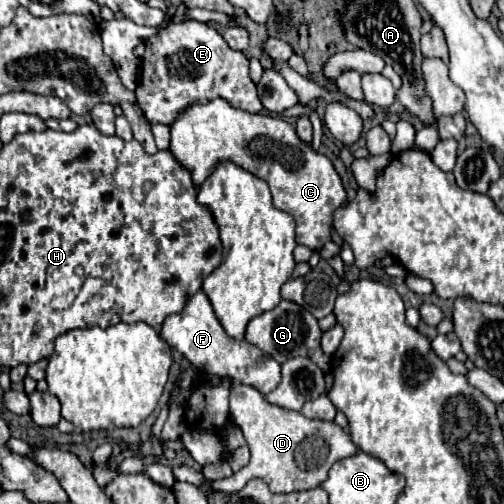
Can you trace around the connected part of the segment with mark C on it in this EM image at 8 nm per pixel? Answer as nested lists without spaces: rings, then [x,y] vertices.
[[[216,98],[208,104],[194,104],[184,110],[176,124],[172,124],[170,132],[170,152],[176,162],[190,172],[194,186],[202,186],[220,162],[234,162],[246,172],[252,172],[268,182],[272,204],[294,216],[296,244],[318,252],[330,240],[332,214],[346,200],[342,180],[328,156],[302,142],[294,126],[290,126],[284,118],[272,114],[250,114]]]

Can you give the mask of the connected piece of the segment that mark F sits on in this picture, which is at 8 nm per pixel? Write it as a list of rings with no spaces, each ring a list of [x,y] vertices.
[[[198,290],[186,302],[182,312],[172,314],[162,322],[160,338],[166,340],[170,344],[170,348],[180,352],[186,360],[190,360],[190,364],[198,372],[216,374],[216,376],[222,376],[222,378],[230,376],[236,382],[254,386],[262,394],[272,392],[280,384],[280,364],[276,360],[272,360],[272,356],[260,352],[260,348],[248,344],[246,340],[238,342],[232,336],[228,336],[226,330],[222,328],[220,320],[216,318],[214,310],[212,310],[208,296],[202,290]]]

